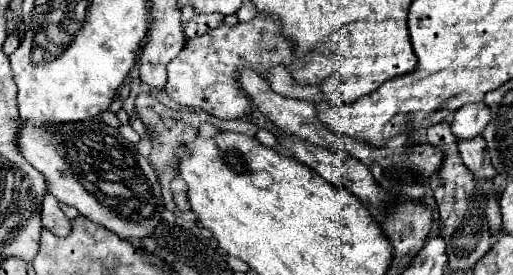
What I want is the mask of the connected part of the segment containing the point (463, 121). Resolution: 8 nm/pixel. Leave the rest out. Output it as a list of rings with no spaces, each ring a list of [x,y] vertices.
[[[485,102],[465,104],[455,112],[451,130],[457,138],[473,138],[483,132],[483,128],[487,126],[487,120],[489,120],[489,112]]]

